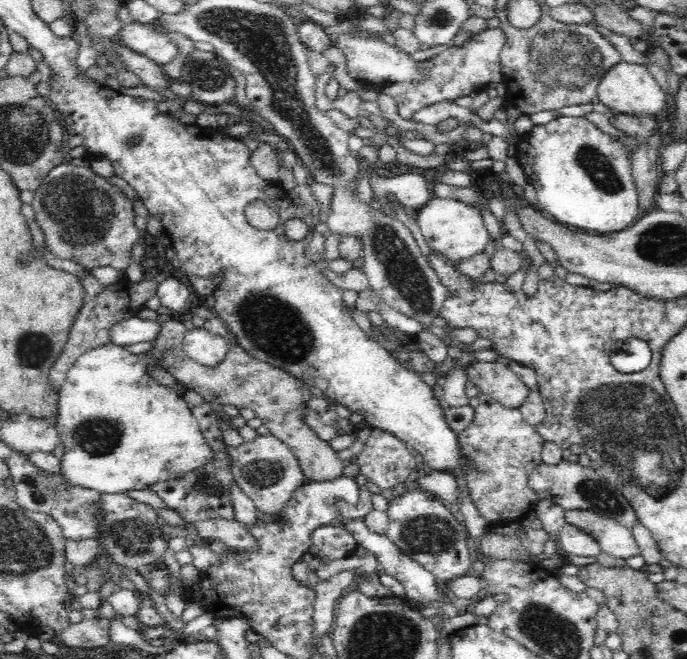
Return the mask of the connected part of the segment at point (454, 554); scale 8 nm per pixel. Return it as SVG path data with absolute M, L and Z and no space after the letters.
M408 488L399 497L392 497L390 507L386 511L389 518L385 536L394 542L395 546L408 558L418 562L428 570L437 580L452 580L466 575L470 570L472 559L468 548L469 532L446 508L446 504L421 488Z

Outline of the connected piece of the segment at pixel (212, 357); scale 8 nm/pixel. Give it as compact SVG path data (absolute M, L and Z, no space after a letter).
M194 327L186 330L182 348L198 364L214 368L226 358L232 342L231 335L224 338L224 336L210 333L204 327Z

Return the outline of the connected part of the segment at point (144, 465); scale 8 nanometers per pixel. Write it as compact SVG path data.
M112 342L88 350L73 362L66 373L67 377L62 388L58 391L58 414L54 421L60 442L65 448L64 454L59 458L60 474L66 477L70 484L96 490L101 494L124 494L124 492L130 492L130 490L152 489L158 482L184 480L190 473L200 472L206 465L210 465L216 460L218 455L210 449L205 435L202 434L201 427L198 426L196 417L190 411L189 404L181 396L184 391L179 391L177 387L166 387L160 380L153 377L152 374L160 372L162 368L164 368L164 360L160 356L153 355L148 351L133 354L126 347L118 346Z

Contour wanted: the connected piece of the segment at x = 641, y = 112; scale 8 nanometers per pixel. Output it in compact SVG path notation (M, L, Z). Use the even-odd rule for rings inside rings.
M620 62L607 71L606 77L601 79L597 89L597 97L606 107L616 113L632 115L634 117L658 117L669 113L671 96L665 94L652 74L645 66Z

